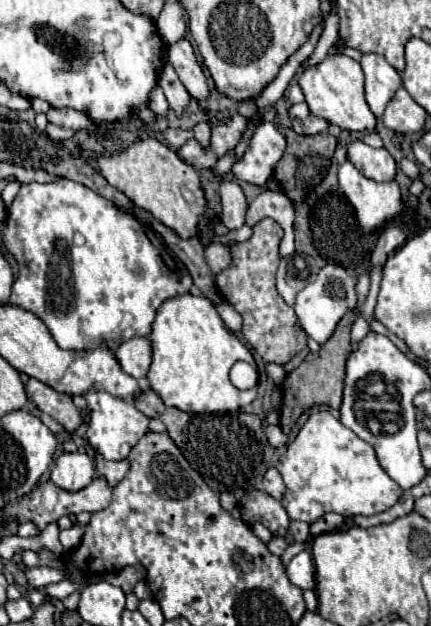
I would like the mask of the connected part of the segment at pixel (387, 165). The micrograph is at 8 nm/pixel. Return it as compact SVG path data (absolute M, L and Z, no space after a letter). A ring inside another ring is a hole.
M354 141L348 147L348 161L374 181L392 181L396 177L396 161L384 147L374 149L362 141Z

